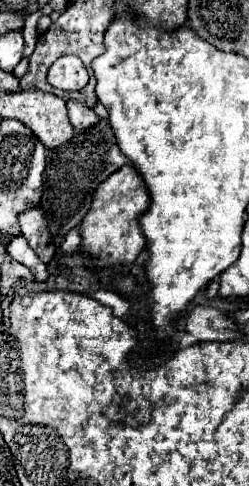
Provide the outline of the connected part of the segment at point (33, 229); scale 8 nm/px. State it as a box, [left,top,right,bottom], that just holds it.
[18,210,54,264]

